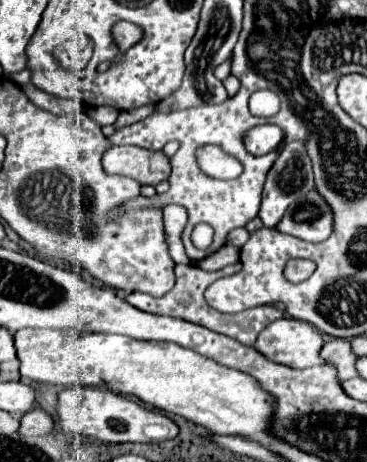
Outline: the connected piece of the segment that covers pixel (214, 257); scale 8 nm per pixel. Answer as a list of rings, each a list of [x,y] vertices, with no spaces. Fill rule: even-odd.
[[[224,245],[224,247],[218,249],[216,253],[212,253],[210,257],[206,257],[204,261],[200,261],[198,267],[202,267],[204,271],[218,271],[218,269],[222,269],[222,267],[226,267],[226,265],[236,263],[236,261],[238,261],[238,253],[240,253],[240,251],[238,251],[236,247],[228,245],[228,251],[226,251],[226,245]]]

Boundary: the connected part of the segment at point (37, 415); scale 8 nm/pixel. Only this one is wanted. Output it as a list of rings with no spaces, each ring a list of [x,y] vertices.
[[[34,407],[32,411],[28,411],[20,417],[18,433],[20,435],[48,435],[52,431],[52,427],[54,427],[52,417],[46,411],[42,411],[40,407]]]

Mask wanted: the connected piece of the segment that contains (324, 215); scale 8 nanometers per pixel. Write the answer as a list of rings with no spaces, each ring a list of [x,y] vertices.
[[[312,191],[308,199],[300,199],[286,209],[284,217],[276,225],[276,231],[318,243],[328,239],[332,233],[332,213],[324,199]]]

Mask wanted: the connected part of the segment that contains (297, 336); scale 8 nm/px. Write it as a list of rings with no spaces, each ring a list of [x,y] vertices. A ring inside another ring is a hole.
[[[282,317],[270,323],[258,335],[254,349],[266,359],[292,369],[306,369],[324,363],[324,359],[318,355],[322,349],[320,331],[298,319]]]

